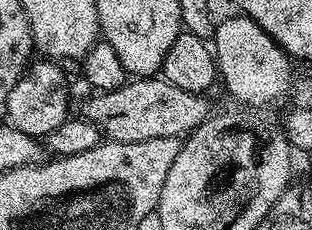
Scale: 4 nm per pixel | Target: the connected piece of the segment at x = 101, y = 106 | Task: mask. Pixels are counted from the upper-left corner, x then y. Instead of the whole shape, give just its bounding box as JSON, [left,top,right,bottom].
[85,78,212,144]

